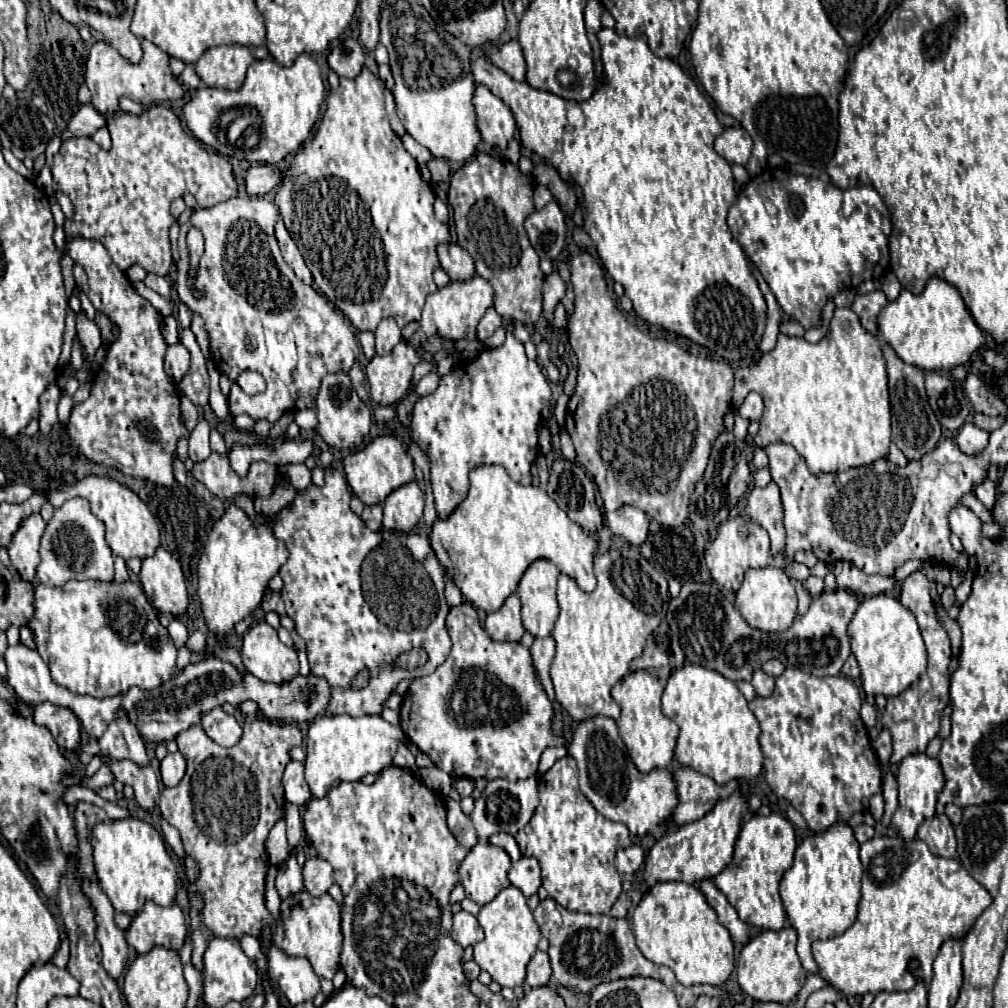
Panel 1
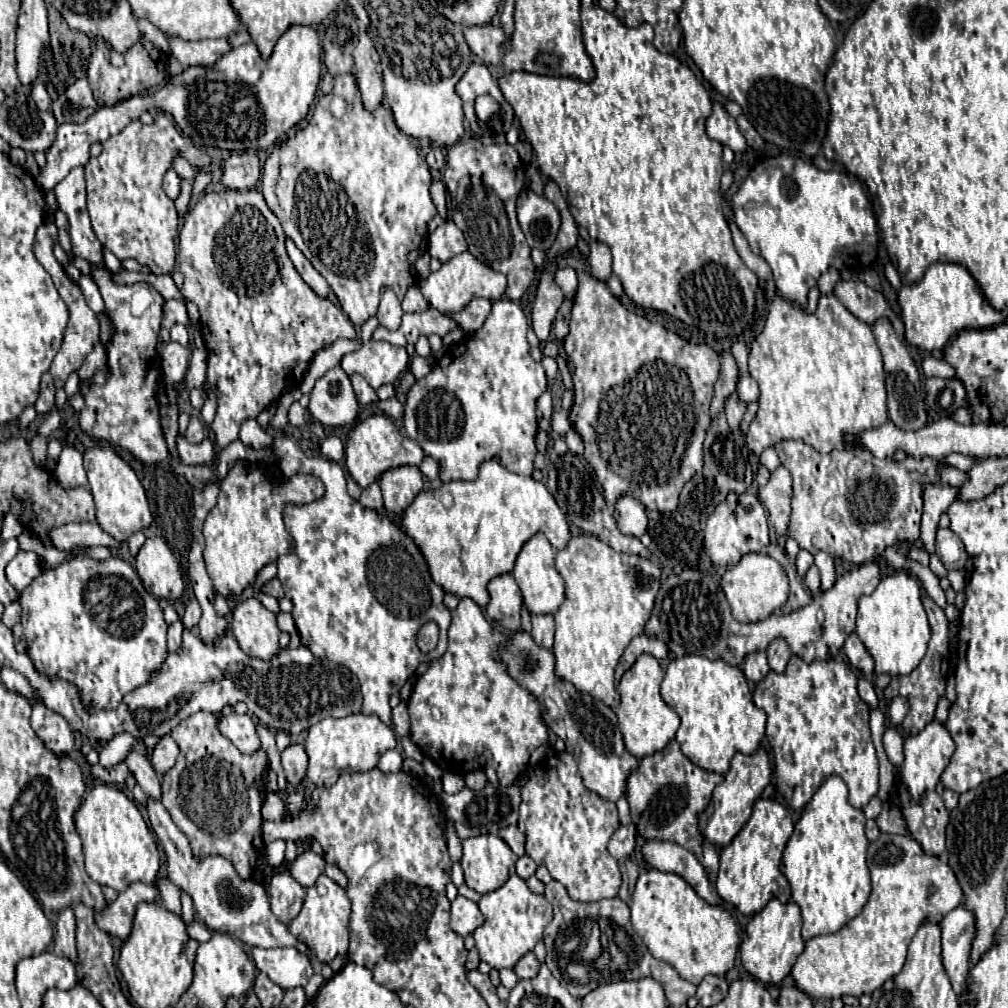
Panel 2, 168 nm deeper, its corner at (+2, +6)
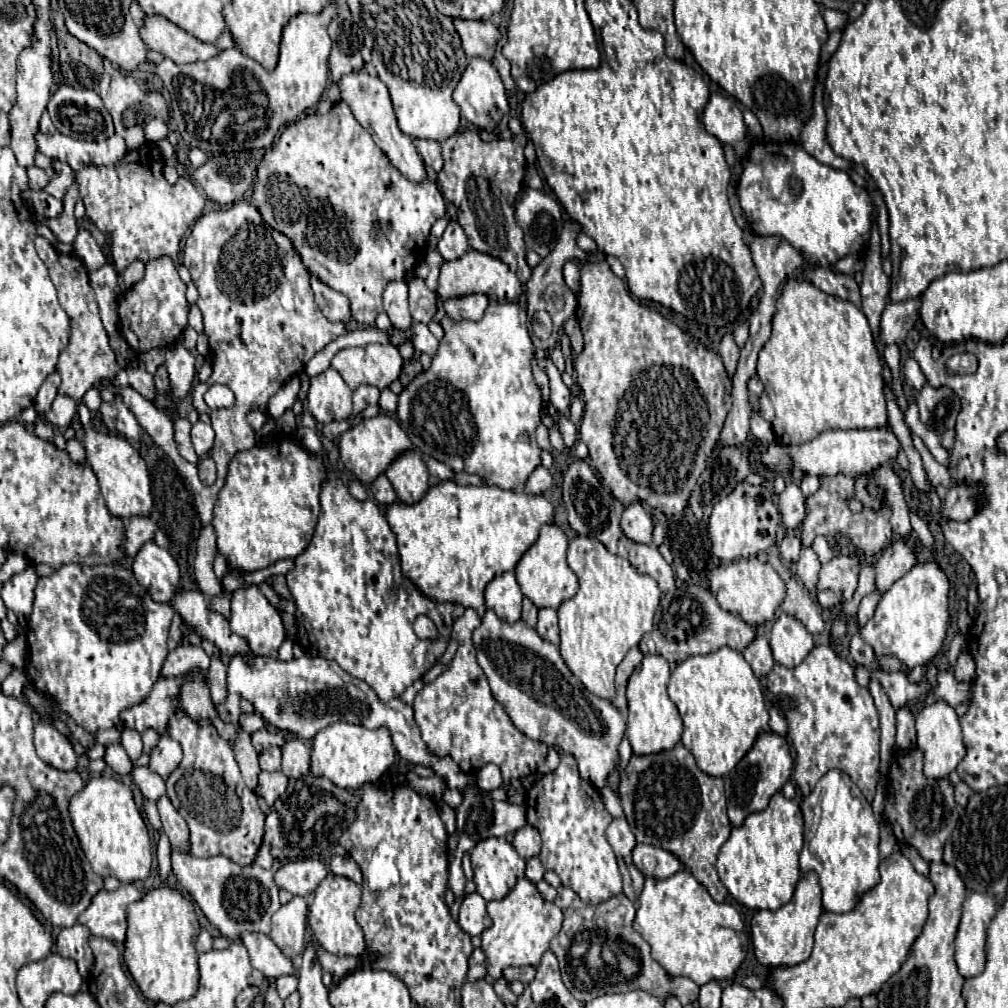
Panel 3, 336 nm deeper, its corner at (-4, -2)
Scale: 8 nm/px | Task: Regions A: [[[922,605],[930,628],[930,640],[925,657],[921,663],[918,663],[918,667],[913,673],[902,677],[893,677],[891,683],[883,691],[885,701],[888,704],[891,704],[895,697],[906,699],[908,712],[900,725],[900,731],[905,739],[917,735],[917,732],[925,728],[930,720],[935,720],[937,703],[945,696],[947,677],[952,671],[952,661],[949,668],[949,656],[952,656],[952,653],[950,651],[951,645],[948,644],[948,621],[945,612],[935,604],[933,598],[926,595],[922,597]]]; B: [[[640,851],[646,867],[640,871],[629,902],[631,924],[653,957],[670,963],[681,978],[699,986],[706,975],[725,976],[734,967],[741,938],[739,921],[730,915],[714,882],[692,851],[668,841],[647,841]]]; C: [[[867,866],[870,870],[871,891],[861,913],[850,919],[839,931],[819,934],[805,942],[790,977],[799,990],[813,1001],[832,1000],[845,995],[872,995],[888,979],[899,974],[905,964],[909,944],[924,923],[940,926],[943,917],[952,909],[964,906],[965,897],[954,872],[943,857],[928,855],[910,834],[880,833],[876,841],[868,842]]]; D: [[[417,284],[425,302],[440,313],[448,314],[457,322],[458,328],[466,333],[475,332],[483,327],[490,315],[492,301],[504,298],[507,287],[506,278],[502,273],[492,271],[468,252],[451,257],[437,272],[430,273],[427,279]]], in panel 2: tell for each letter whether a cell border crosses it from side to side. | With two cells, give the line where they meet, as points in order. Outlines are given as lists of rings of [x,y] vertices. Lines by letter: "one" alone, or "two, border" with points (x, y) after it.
A: one
B: two, border (646, 866), (665, 872), (675, 872), (709, 903), (722, 905)
C: one
D: two, border (491, 302), (484, 297), (472, 298), (459, 311), (454, 311), (449, 315)

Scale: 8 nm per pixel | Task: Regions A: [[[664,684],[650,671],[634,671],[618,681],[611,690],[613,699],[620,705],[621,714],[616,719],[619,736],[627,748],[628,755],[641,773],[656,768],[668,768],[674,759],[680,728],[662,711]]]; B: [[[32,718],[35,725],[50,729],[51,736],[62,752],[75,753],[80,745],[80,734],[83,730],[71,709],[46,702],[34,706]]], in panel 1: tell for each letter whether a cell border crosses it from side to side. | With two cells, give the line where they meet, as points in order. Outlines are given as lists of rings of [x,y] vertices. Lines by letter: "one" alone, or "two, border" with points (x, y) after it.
A: one
B: one

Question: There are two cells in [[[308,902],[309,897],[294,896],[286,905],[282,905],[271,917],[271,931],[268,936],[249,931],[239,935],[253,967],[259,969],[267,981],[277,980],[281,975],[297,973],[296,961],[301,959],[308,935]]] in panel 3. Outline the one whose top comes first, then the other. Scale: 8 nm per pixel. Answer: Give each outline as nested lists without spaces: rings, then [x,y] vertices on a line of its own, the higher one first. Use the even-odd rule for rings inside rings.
[[[294,896],[275,911],[270,920],[269,938],[283,955],[294,961],[301,959],[306,946],[308,902],[309,897]]]
[[[245,931],[239,940],[247,949],[249,960],[265,975],[266,980],[277,980],[285,974],[297,973],[297,963],[283,955],[273,940],[265,934]]]

